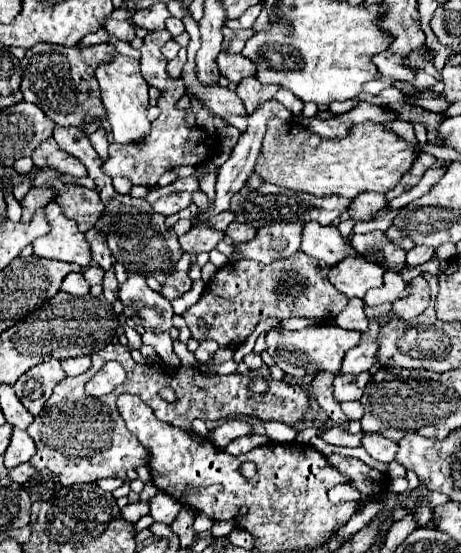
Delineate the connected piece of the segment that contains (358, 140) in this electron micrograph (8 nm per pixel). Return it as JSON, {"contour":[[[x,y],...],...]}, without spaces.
{"contour":[[[272,120],[268,122],[268,130],[264,136],[264,146],[262,146],[262,156],[256,162],[254,172],[260,174],[264,182],[290,188],[296,192],[308,192],[312,196],[346,196],[352,198],[352,194],[358,192],[380,192],[386,194],[396,186],[396,182],[402,178],[402,174],[412,166],[414,156],[418,148],[414,144],[408,144],[400,140],[396,134],[384,130],[380,124],[358,124],[354,126],[346,138],[332,138],[332,140],[320,140],[308,130],[302,130],[300,122],[288,120]]]}

